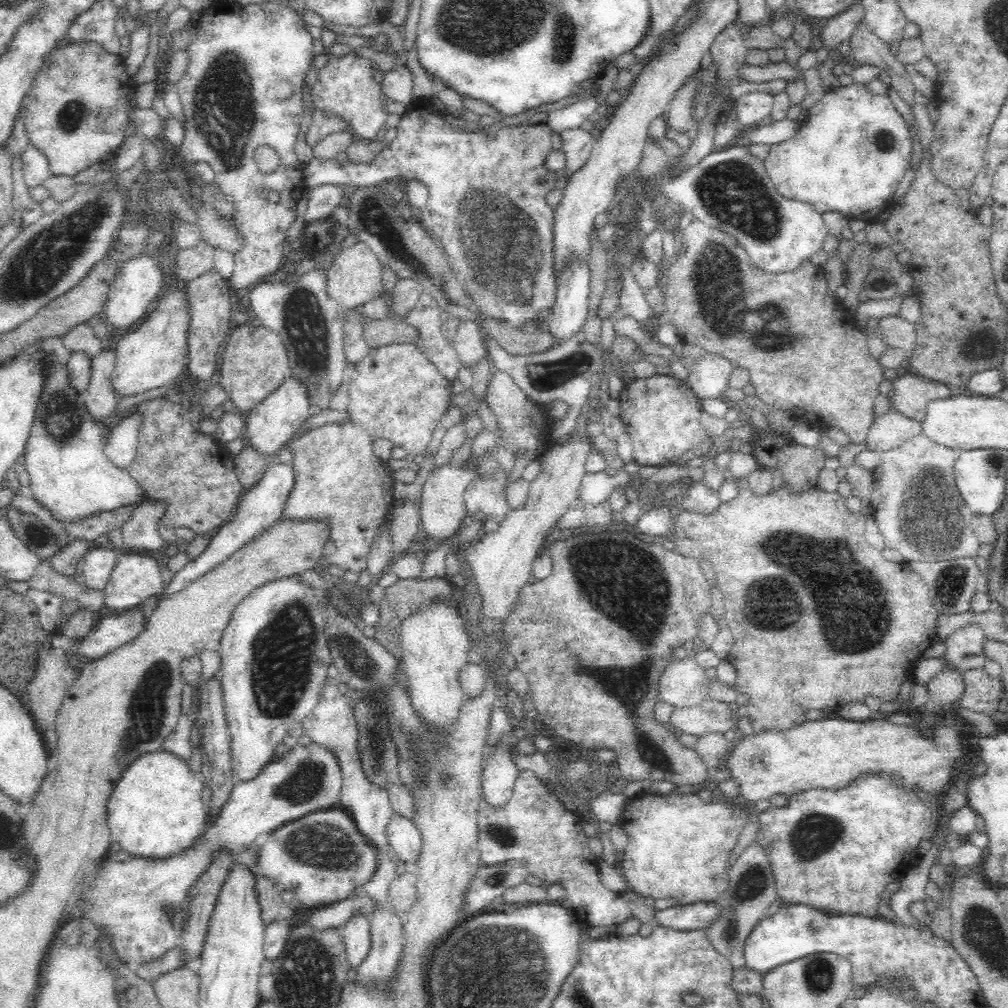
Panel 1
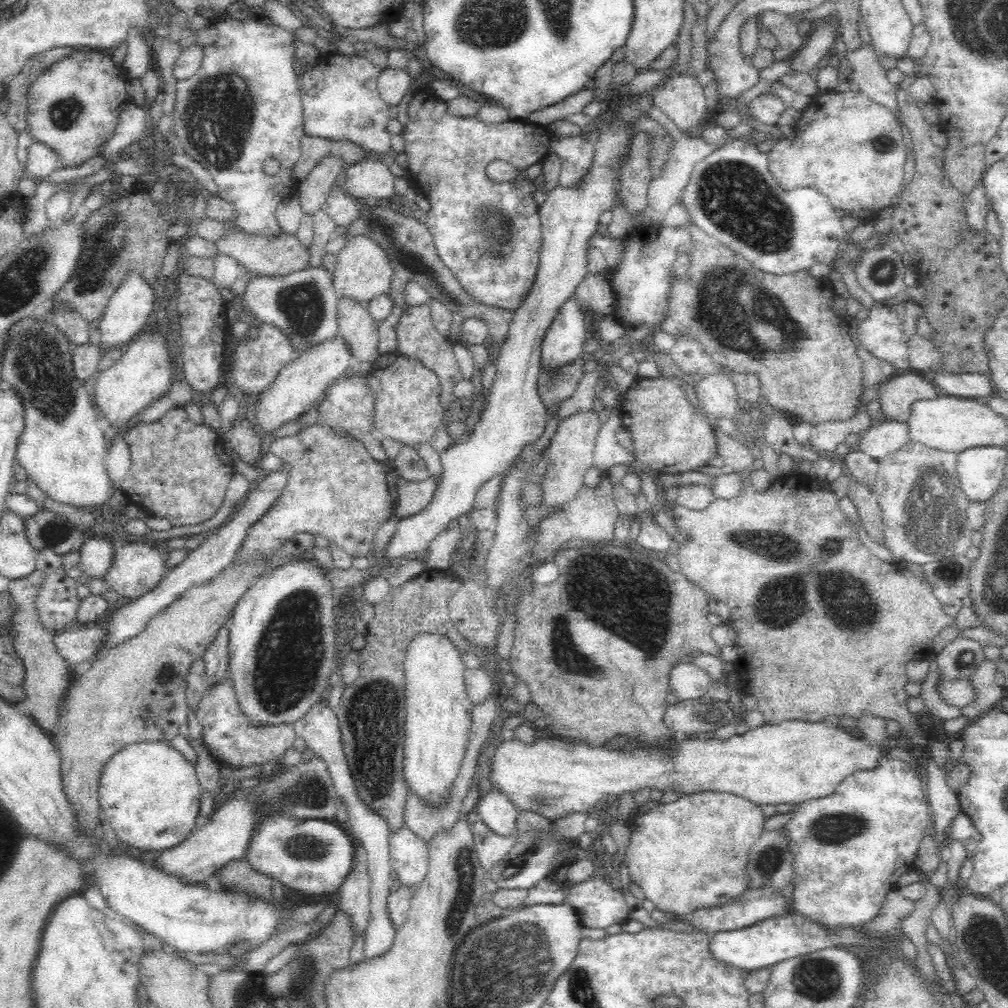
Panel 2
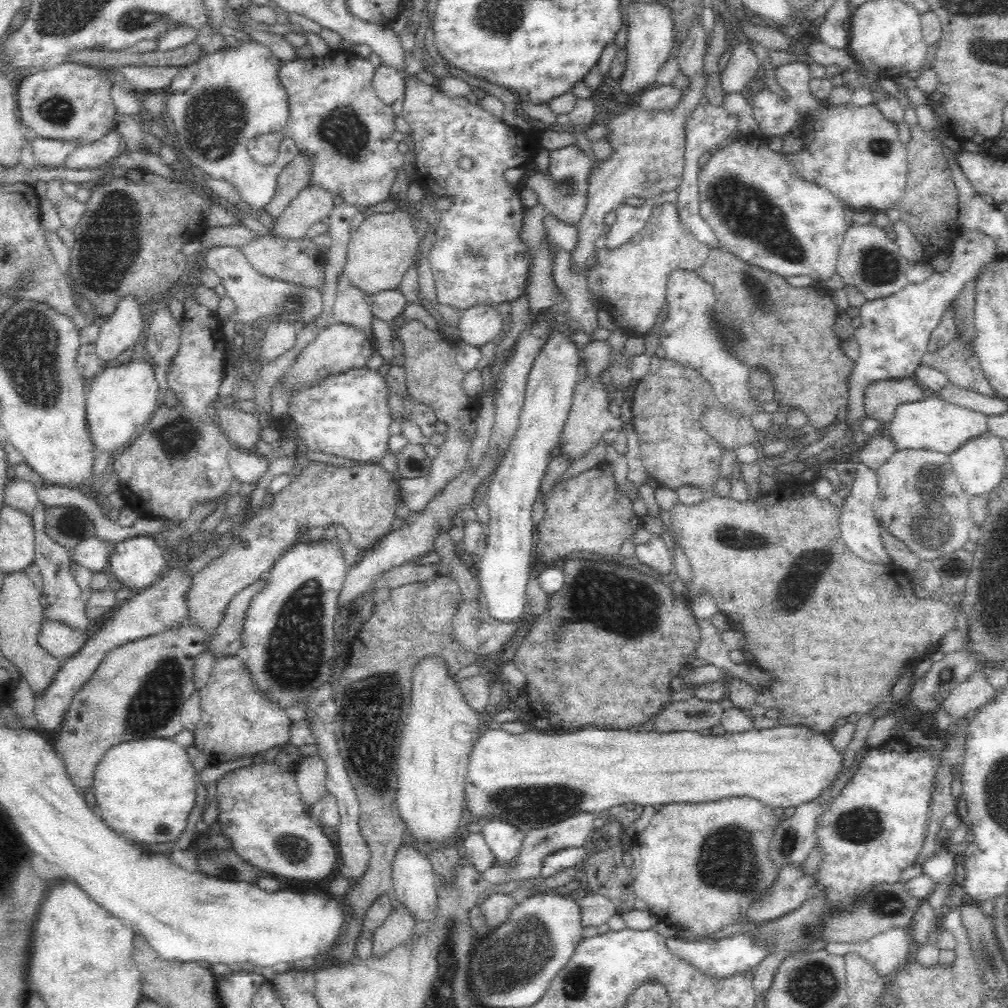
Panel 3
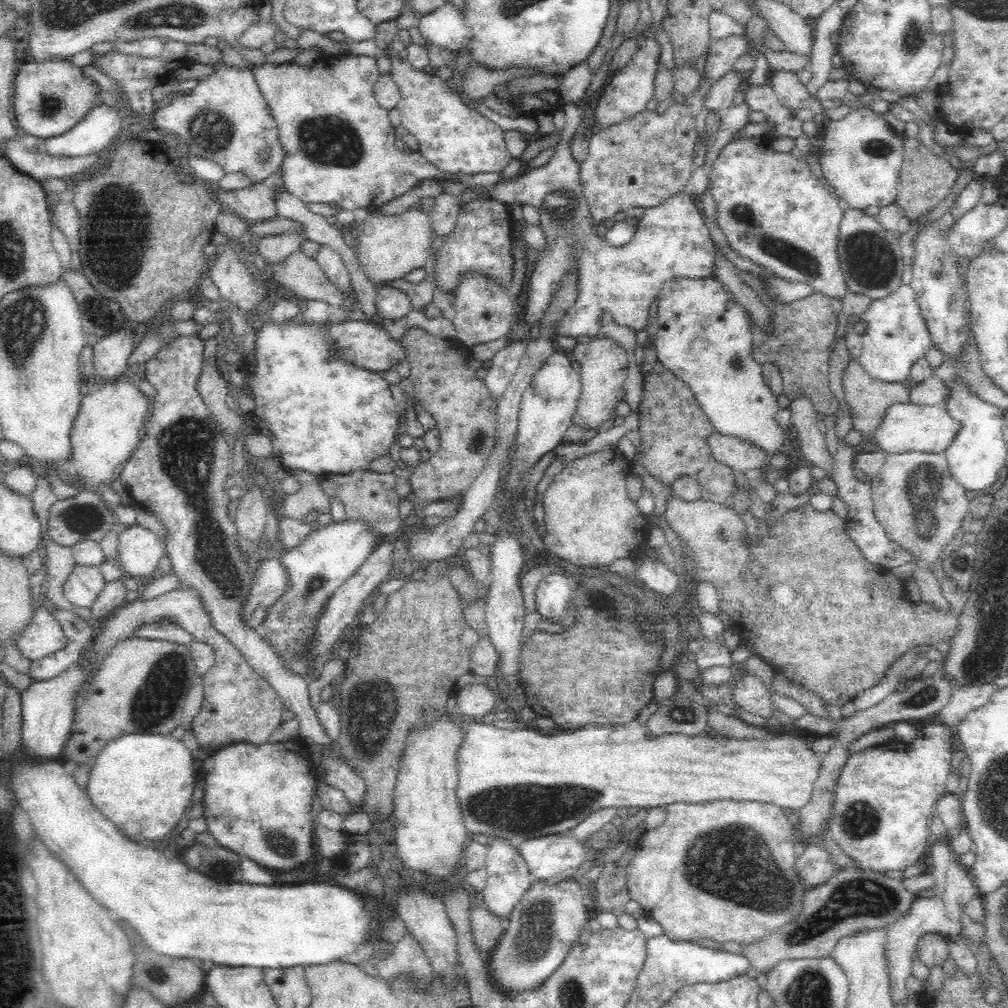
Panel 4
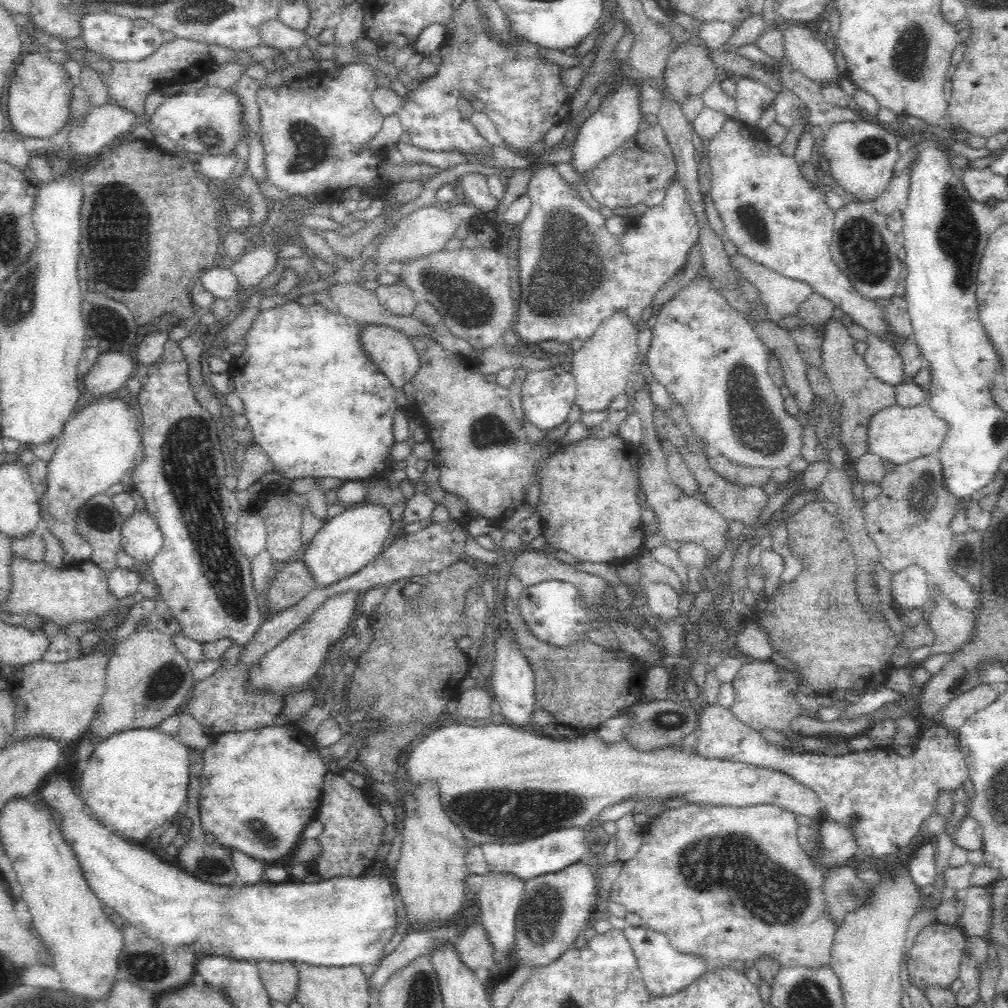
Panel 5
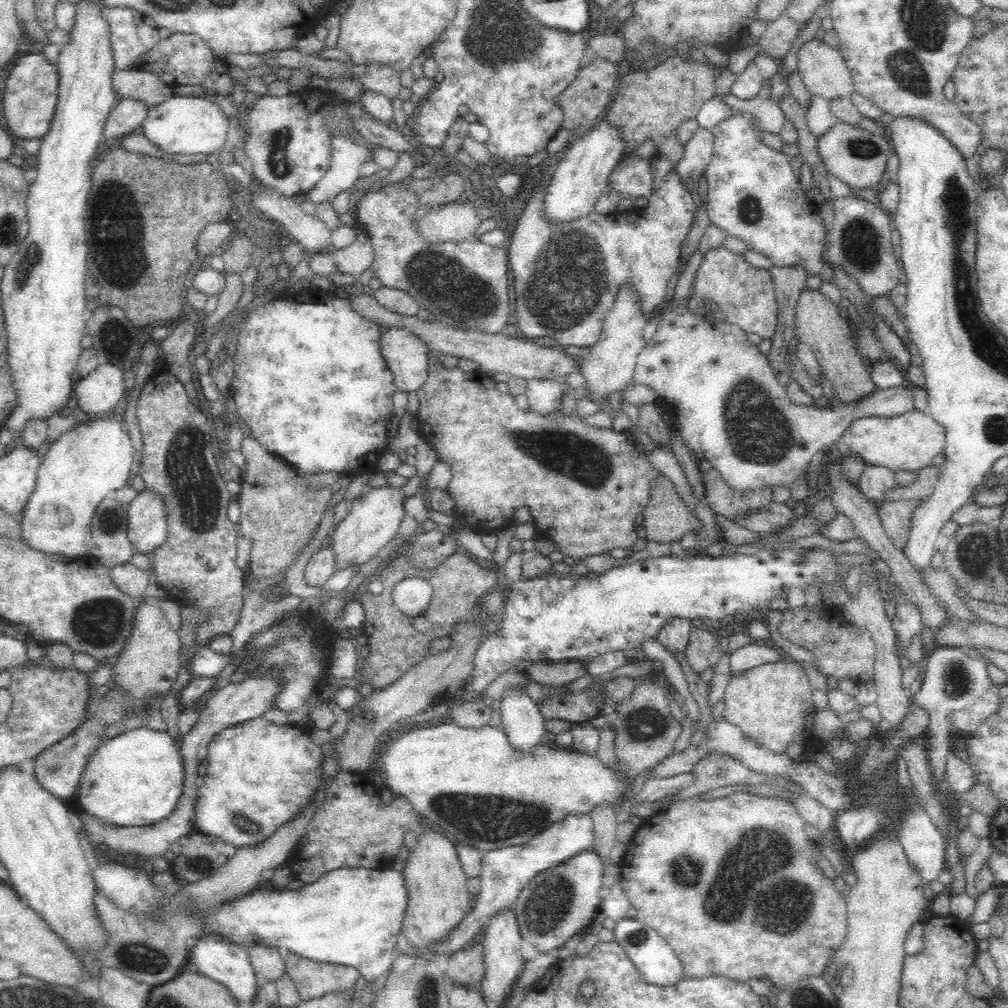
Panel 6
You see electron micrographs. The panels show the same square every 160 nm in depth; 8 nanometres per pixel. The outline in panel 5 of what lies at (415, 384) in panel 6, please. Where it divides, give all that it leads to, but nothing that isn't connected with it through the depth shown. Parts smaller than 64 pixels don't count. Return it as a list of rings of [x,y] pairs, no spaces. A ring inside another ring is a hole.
[[[361,324],[357,332],[357,342],[365,356],[376,365],[376,368],[390,379],[395,389],[403,389],[419,367],[419,358],[409,336],[398,329],[385,324]]]

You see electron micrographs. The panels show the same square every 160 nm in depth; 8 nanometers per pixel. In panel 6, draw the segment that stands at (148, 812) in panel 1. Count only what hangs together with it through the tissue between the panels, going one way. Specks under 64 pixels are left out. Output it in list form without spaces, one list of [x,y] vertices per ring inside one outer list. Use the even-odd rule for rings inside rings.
[[[146,726],[102,740],[91,754],[76,790],[85,812],[110,826],[148,826],[168,818],[184,790],[184,760],[178,741],[166,731],[149,730]]]

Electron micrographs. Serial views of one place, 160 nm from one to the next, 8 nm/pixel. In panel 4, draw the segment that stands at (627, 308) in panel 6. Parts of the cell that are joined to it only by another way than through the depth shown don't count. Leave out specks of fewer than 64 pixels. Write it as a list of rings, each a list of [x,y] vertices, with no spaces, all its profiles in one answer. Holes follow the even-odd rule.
[[[602,336],[592,338],[587,343],[577,343],[572,350],[572,353],[579,362],[581,368],[580,378],[582,381],[582,390],[571,424],[578,426],[580,430],[601,430],[613,421],[615,408],[620,401],[621,391],[623,390],[624,381],[628,374],[631,360],[620,344]]]

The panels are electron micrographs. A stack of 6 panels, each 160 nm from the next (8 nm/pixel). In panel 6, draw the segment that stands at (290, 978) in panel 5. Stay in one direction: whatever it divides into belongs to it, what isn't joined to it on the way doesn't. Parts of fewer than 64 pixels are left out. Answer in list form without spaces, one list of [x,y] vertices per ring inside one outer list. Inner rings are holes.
[[[254,944],[247,951],[261,983],[280,982],[280,978],[287,974],[284,953],[278,948]]]

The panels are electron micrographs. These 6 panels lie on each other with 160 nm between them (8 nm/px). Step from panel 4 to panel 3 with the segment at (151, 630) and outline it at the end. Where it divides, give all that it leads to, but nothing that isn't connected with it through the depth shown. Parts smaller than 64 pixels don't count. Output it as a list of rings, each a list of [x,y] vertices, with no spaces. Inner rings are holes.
[[[179,563],[176,568],[172,566],[172,570],[167,570],[162,578],[156,580],[156,583],[148,586],[135,596],[131,596],[122,606],[119,606],[116,612],[112,614],[112,618],[108,618],[100,626],[100,630],[86,640],[84,649],[62,664],[56,678],[52,680],[52,686],[48,688],[48,692],[44,692],[38,698],[34,696],[36,730],[52,738],[53,734],[60,728],[62,720],[64,720],[65,710],[74,693],[89,679],[96,667],[108,655],[108,652],[133,640],[170,630],[174,626],[180,626],[189,613],[188,594],[194,587],[196,574],[196,572],[190,572],[186,568],[186,564]]]

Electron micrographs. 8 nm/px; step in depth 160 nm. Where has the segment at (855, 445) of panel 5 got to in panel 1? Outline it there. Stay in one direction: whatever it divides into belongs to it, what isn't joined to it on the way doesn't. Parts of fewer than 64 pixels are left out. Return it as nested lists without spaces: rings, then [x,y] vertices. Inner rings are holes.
[[[914,374],[898,376],[893,380],[890,394],[892,407],[900,413],[923,422],[928,410],[928,402],[952,397],[950,386],[936,381],[924,380]]]

